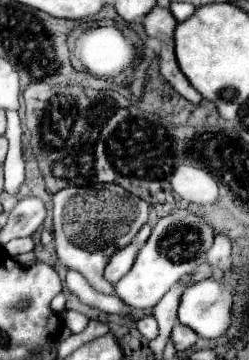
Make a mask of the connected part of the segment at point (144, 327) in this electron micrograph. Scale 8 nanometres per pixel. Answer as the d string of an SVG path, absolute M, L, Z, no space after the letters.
M144 315L142 319L138 319L138 321L136 321L136 329L138 329L148 341L152 341L152 339L158 337L158 323L156 323L154 315Z

